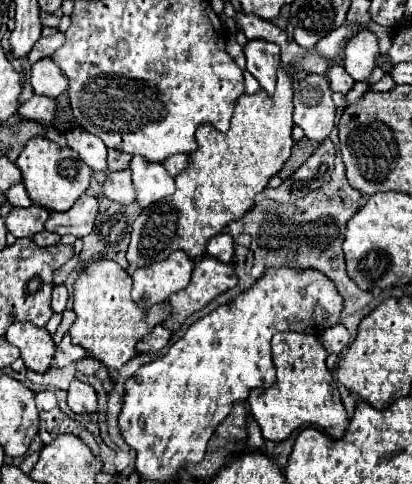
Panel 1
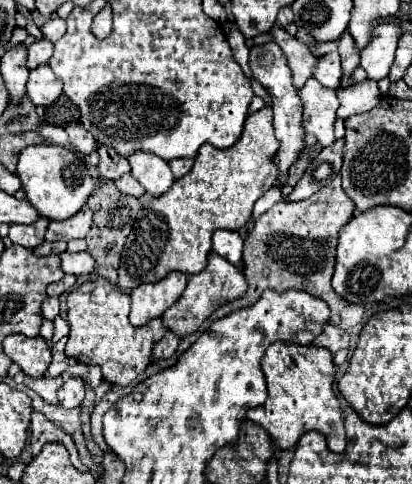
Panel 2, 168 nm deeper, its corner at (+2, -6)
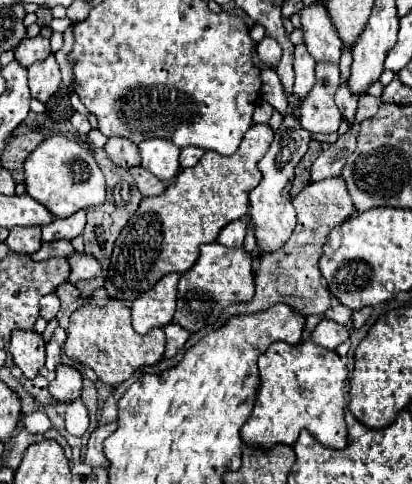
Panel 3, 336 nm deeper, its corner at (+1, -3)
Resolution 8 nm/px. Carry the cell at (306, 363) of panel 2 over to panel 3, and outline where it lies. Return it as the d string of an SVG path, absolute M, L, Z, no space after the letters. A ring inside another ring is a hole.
M312 341L288 345L288 343L272 343L266 353L258 357L258 377L260 377L260 387L258 387L258 397L254 401L252 413L242 427L242 441L252 447L274 447L274 445L292 445L298 439L300 429L308 429L314 437L318 437L320 443L332 447L332 449L344 449L348 443L348 431L344 423L344 407L346 407L346 397L344 397L344 381L348 377L348 369L338 357L338 353L328 351Z

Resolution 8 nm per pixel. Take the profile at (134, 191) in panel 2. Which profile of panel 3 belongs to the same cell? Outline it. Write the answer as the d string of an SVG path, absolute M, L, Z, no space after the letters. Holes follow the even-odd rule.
M140 165L132 167L130 173L132 173L132 177L134 177L134 181L136 181L136 185L144 197L162 195L166 191L166 183L156 179L150 171L144 171L144 167L140 167Z

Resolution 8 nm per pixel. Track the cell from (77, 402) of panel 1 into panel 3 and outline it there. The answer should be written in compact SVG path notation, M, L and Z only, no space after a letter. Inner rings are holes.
M58 365L56 367L56 379L48 383L48 391L56 401L72 401L80 397L82 391L82 375L68 367L68 365Z

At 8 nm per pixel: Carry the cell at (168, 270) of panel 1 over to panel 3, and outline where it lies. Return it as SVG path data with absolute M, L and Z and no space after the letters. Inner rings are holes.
M178 273L164 275L160 283L156 283L150 291L132 303L132 327L138 331L138 335L144 335L154 327L166 327L172 321L178 279Z

